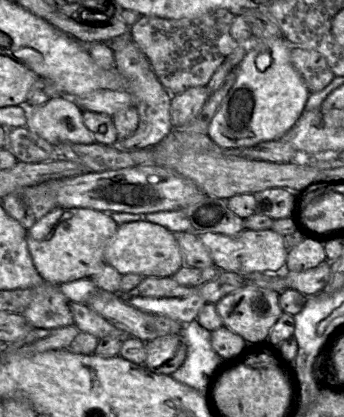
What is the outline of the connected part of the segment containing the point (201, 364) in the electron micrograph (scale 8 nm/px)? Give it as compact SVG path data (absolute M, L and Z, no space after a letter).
M197 320L184 325L182 335L187 343L187 357L171 376L203 393L207 379L221 357L212 349L211 332L203 328Z

